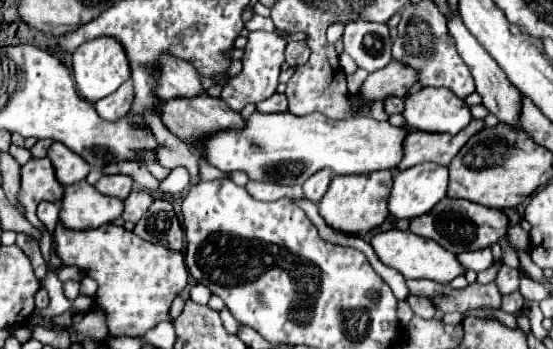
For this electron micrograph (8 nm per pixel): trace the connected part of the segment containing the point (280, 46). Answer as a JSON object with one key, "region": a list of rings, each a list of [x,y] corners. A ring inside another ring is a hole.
{"region":[[[266,31],[248,33],[248,43],[246,43],[244,55],[242,55],[242,71],[240,71],[240,75],[228,79],[228,85],[222,89],[220,99],[228,107],[232,107],[234,111],[240,113],[248,103],[260,103],[260,101],[268,99],[270,95],[274,95],[276,87],[278,87],[280,67],[284,63],[284,45],[286,45],[286,39],[276,33],[266,33]]]}

